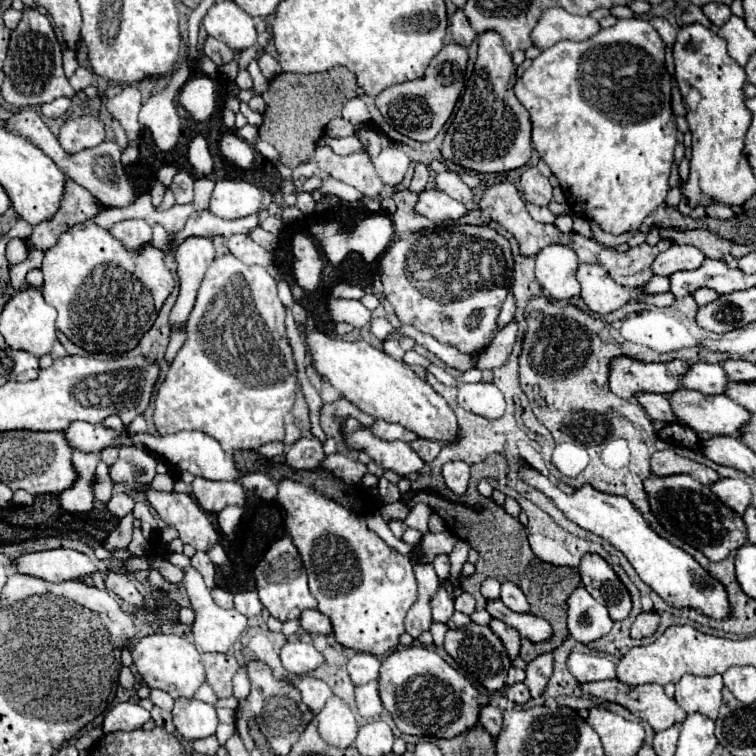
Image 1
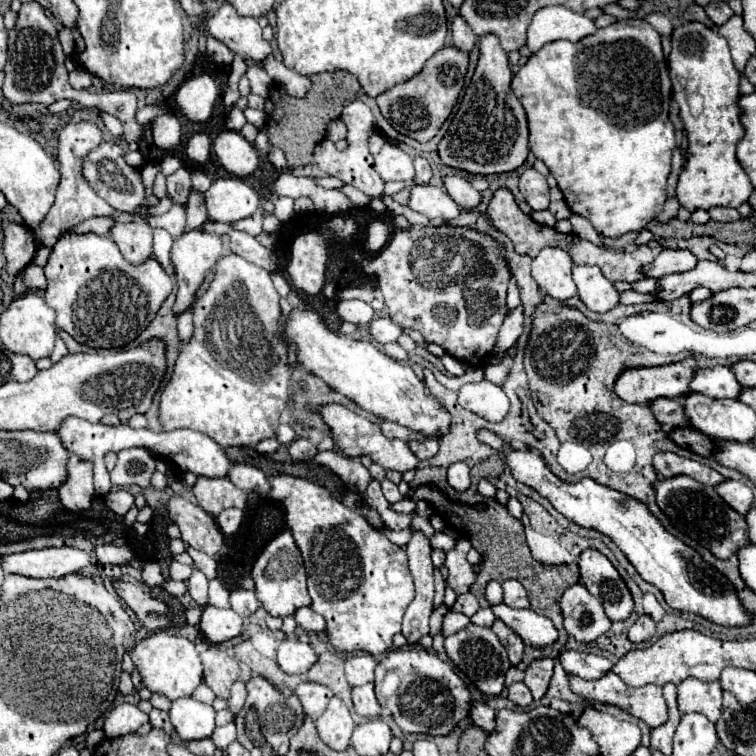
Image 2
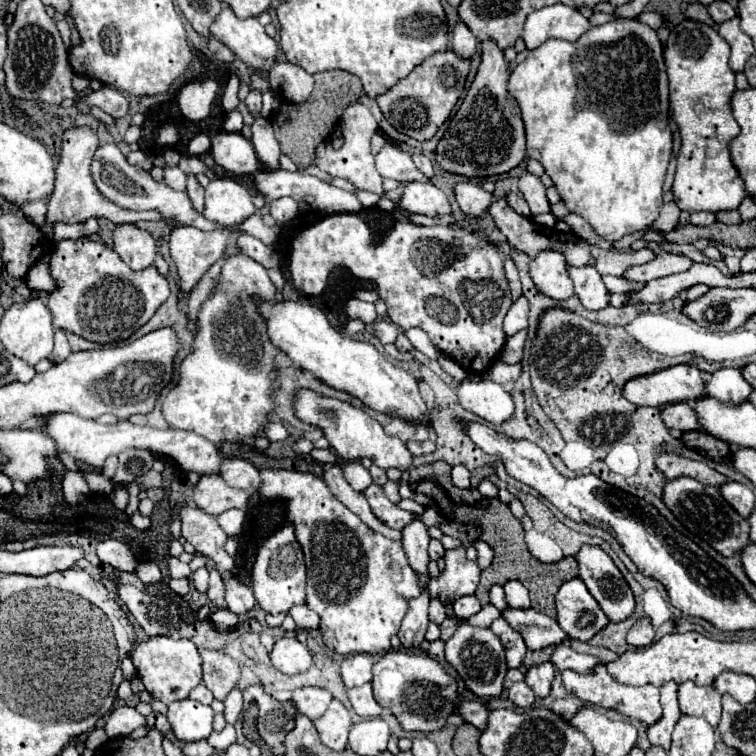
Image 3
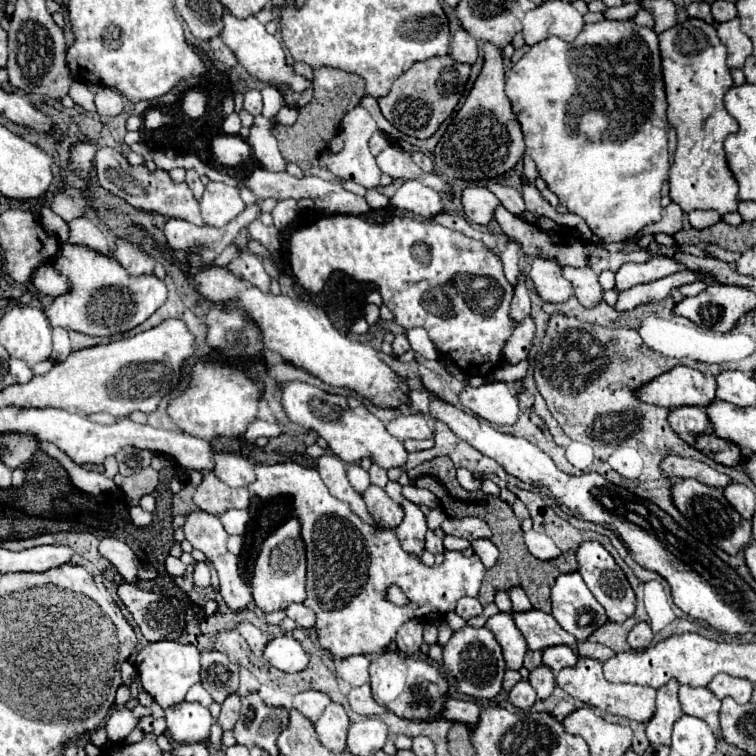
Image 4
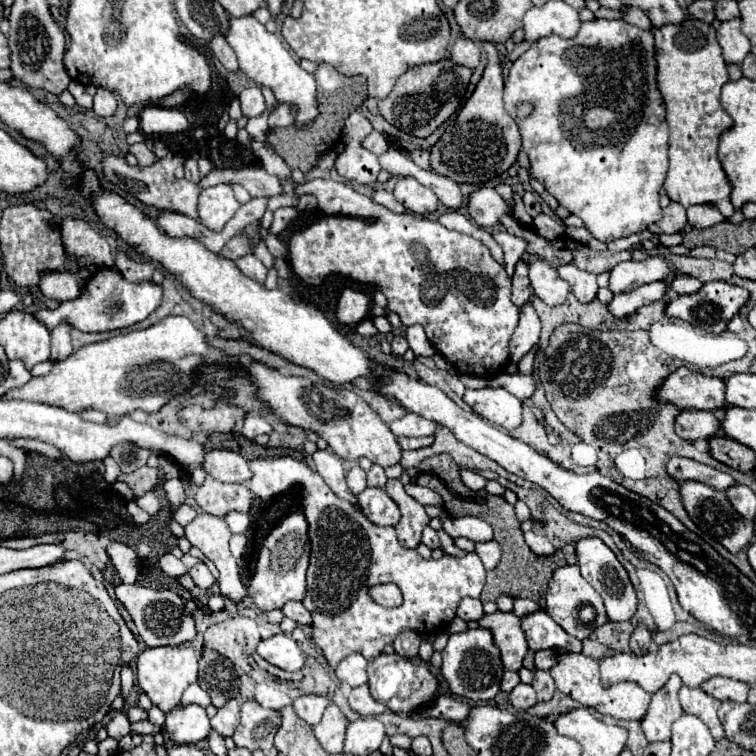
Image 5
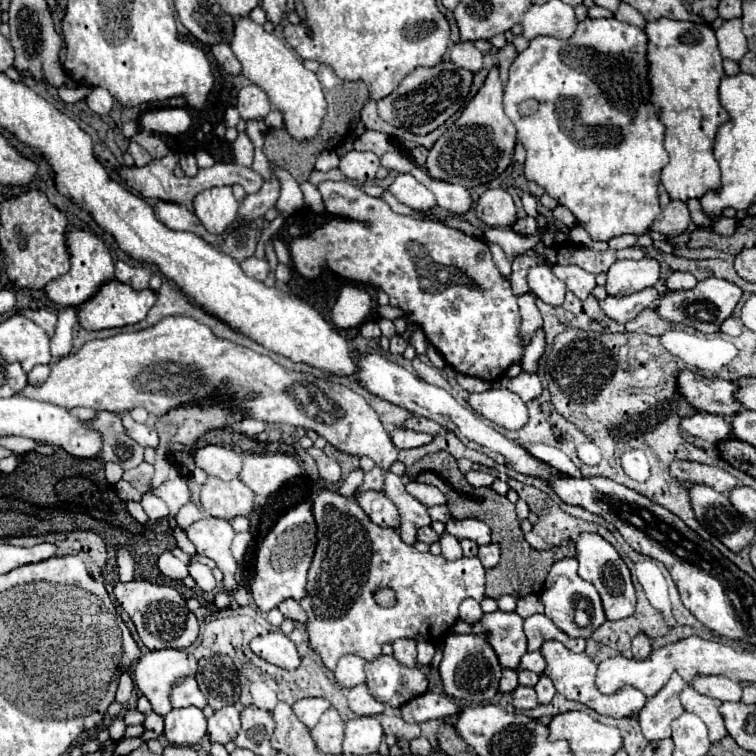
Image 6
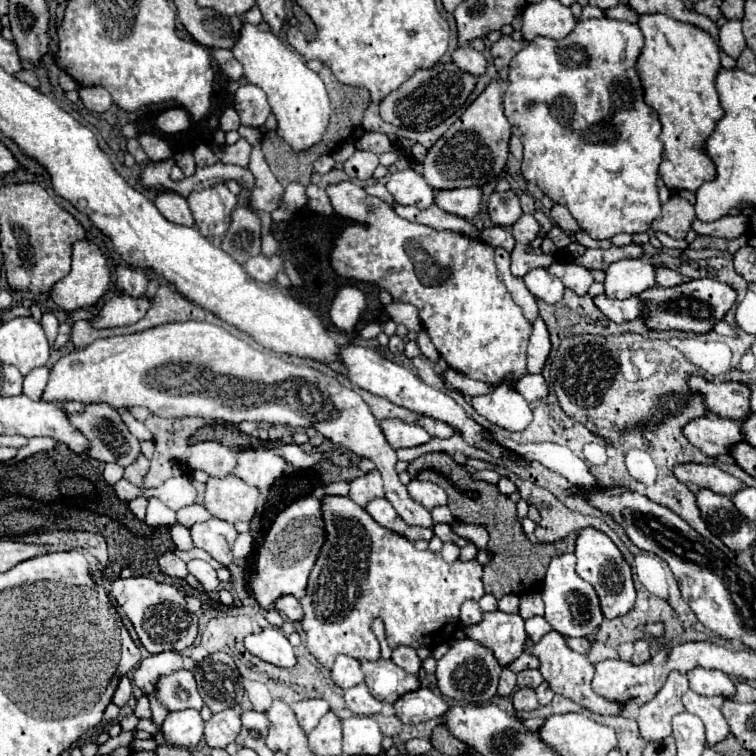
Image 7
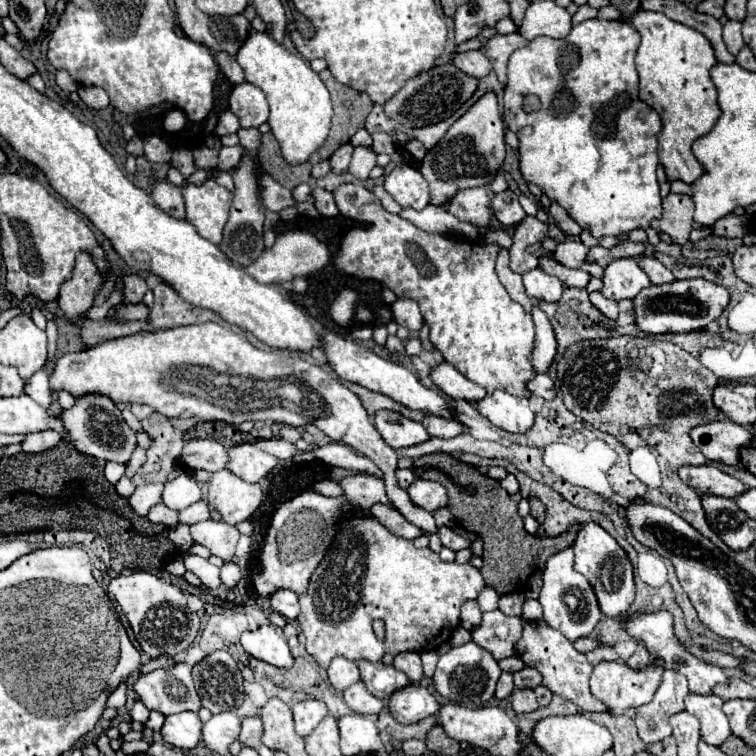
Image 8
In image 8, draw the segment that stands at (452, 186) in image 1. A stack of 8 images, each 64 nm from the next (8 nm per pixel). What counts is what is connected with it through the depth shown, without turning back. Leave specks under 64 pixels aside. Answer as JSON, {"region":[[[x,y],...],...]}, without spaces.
{"region":[[[510,190],[494,194],[492,212],[494,212],[494,216],[498,218],[498,222],[502,226],[516,226],[526,216],[522,206],[518,204],[518,196]]]}

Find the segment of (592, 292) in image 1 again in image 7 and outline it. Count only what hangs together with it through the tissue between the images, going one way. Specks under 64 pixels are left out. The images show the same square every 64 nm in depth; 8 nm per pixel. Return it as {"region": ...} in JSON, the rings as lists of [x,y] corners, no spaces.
{"region":[[[554,262],[550,268],[548,268],[550,274],[558,276],[562,280],[562,284],[570,290],[574,290],[578,296],[584,296],[588,292],[588,288],[592,286],[594,278],[590,274],[590,270],[578,266],[578,264],[562,264],[562,262]]]}

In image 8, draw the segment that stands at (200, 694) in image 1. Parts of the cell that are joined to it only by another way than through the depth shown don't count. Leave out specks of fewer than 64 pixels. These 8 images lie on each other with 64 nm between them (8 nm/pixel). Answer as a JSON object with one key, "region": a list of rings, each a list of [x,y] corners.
{"region":[[[176,664],[172,670],[156,670],[148,676],[138,676],[134,690],[150,710],[158,710],[164,716],[184,710],[198,712],[202,704],[190,672],[188,664]]]}

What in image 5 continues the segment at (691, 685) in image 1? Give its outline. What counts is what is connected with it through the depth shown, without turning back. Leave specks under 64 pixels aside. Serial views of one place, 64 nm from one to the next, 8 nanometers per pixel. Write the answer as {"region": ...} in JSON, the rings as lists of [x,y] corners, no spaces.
{"region":[[[682,686],[680,688],[680,704],[682,704],[682,710],[686,714],[694,714],[700,720],[704,720],[704,724],[710,728],[714,740],[724,738],[724,730],[722,730],[722,724],[720,724],[718,714],[716,714],[716,710],[720,708],[720,702],[714,696],[706,694],[700,688]]]}

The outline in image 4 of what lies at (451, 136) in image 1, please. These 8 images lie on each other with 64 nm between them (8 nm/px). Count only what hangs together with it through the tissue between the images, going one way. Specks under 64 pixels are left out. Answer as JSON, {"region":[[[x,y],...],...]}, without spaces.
{"region":[[[486,42],[484,65],[464,102],[456,112],[454,124],[448,126],[448,132],[434,148],[434,162],[442,174],[462,180],[490,180],[512,170],[524,156],[524,136],[520,122],[512,112],[510,98],[504,94],[504,62],[502,50]]]}

